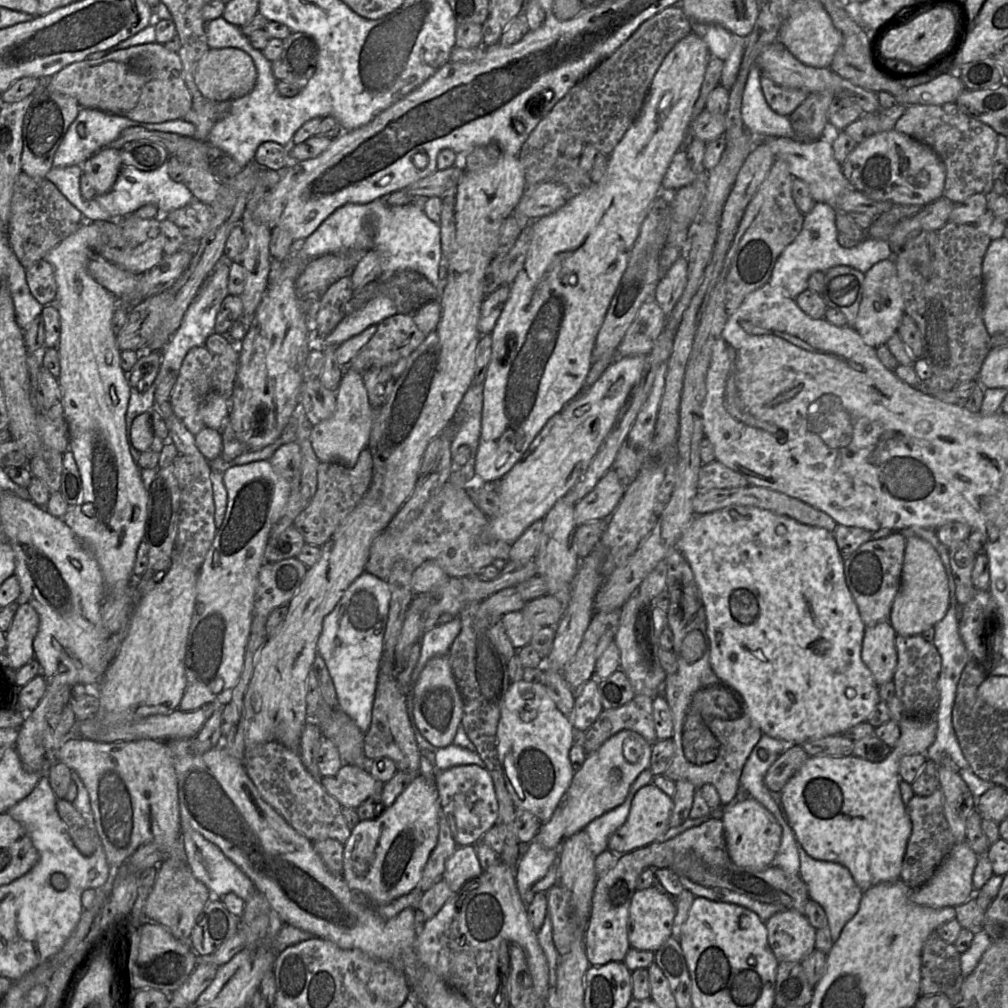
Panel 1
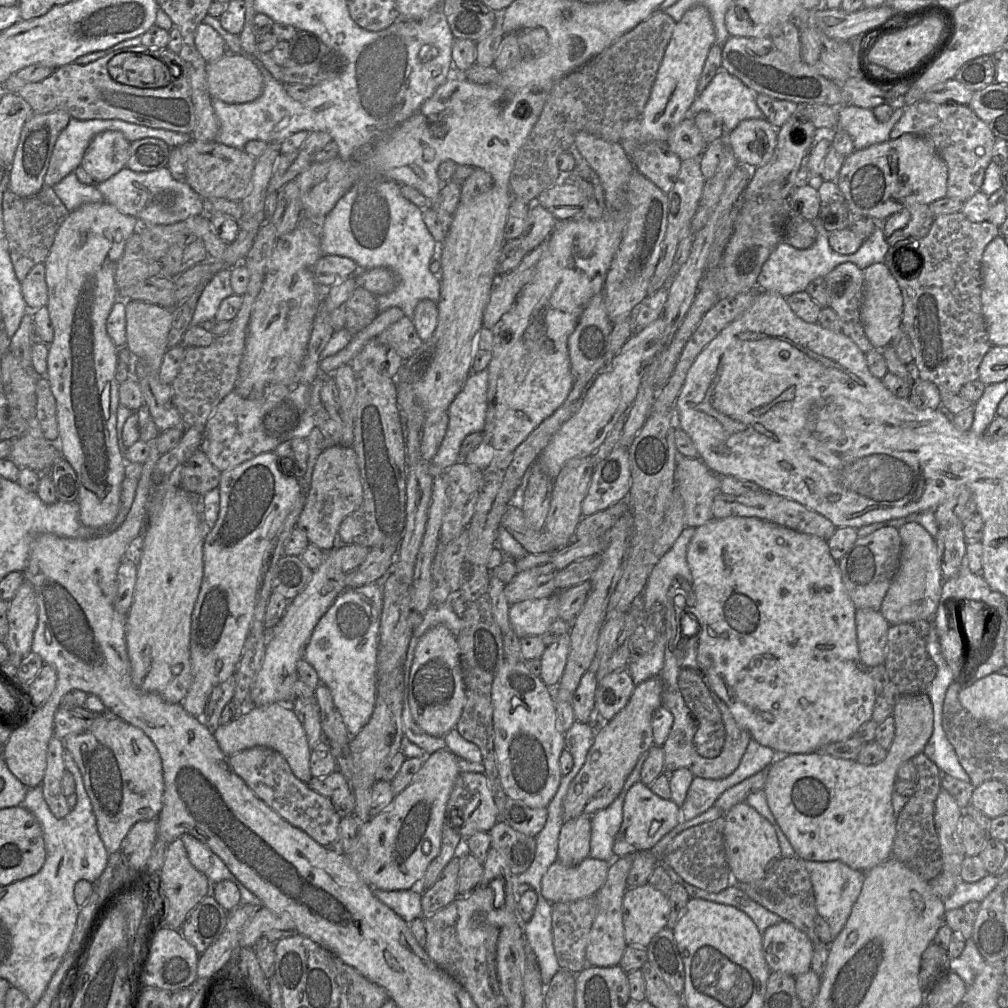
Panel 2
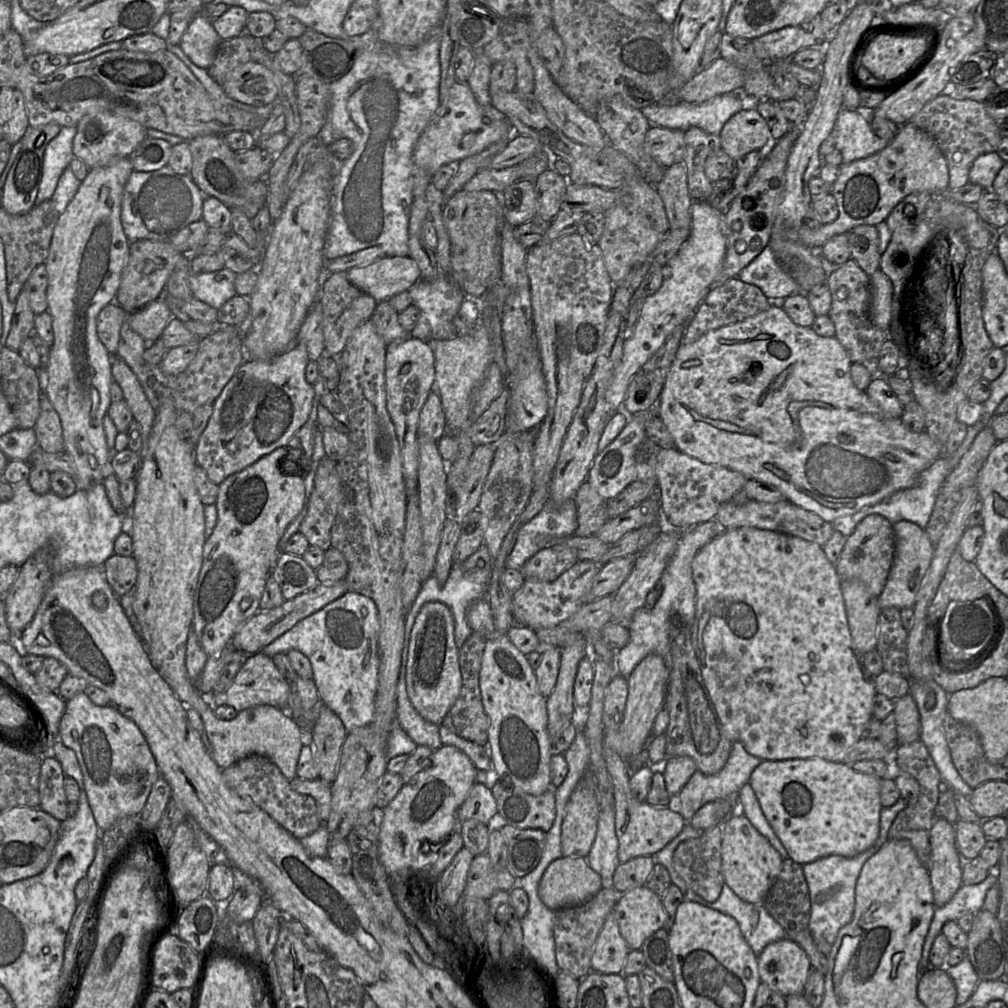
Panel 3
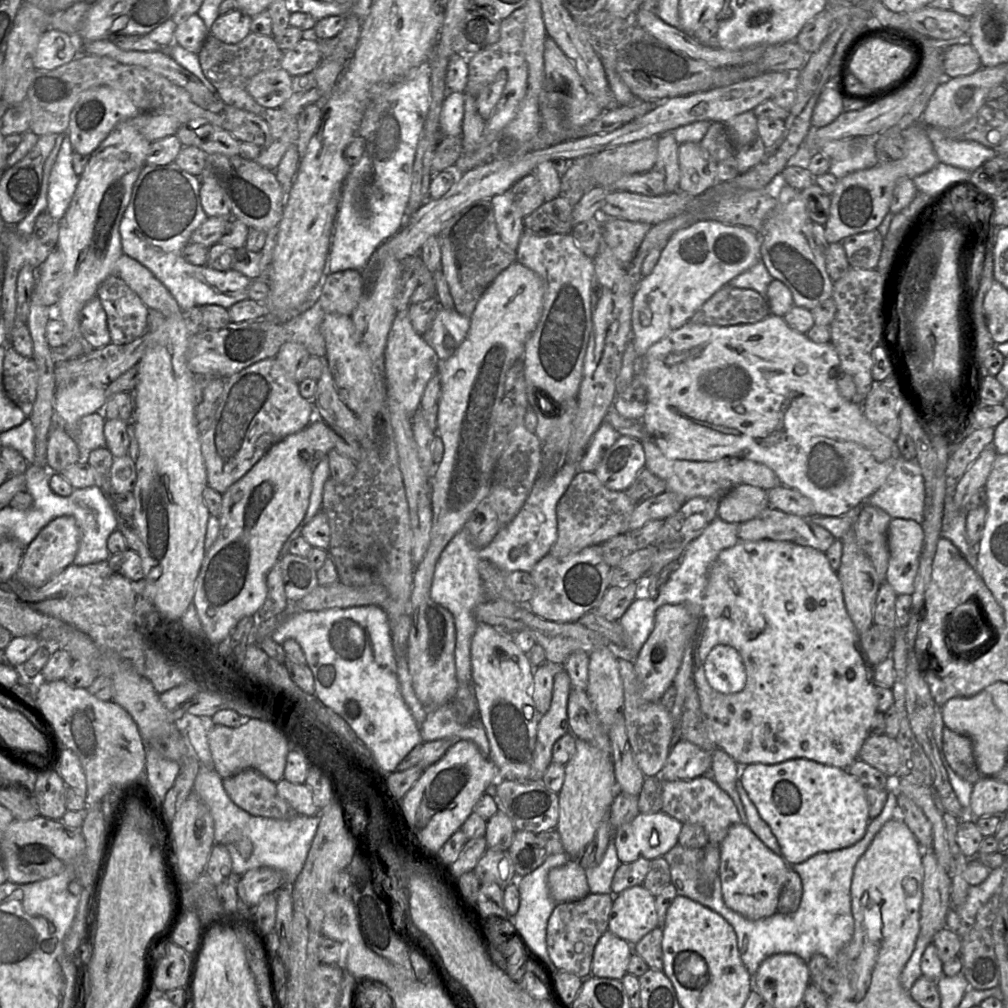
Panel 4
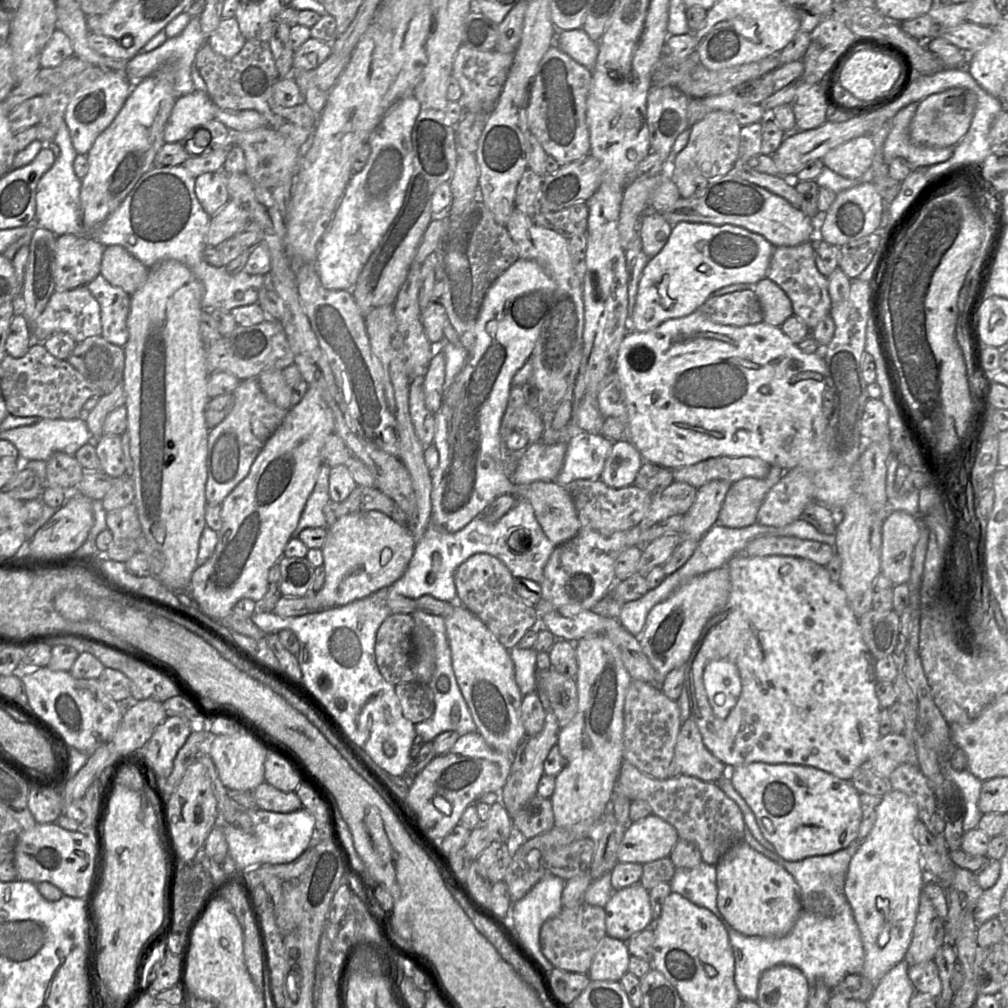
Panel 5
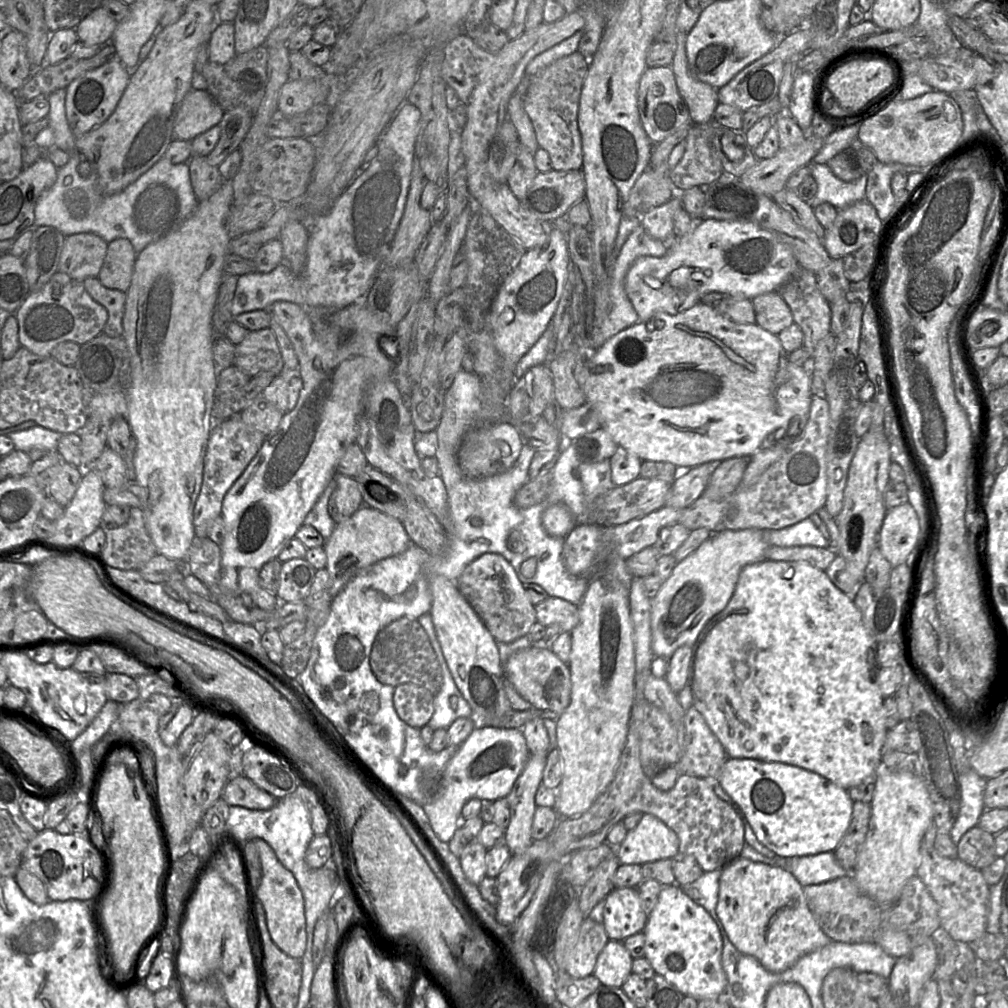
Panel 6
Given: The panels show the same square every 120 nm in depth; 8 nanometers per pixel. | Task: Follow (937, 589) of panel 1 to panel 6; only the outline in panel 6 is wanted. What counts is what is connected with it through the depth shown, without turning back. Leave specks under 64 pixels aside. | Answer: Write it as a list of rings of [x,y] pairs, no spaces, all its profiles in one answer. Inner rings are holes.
[[[906,502],[887,510],[877,546],[890,565],[910,564],[910,554],[918,547],[920,524],[914,507]]]

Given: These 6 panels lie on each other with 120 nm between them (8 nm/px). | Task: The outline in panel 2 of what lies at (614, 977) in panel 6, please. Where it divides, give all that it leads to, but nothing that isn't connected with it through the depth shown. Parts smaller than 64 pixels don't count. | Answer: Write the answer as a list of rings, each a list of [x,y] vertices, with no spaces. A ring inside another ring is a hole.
[[[632,855],[615,857],[610,863],[607,878],[595,894],[597,899],[597,912],[594,918],[588,943],[586,946],[587,966],[609,967],[619,965],[627,947],[624,937],[622,917],[623,898],[627,886],[627,877],[633,862]]]

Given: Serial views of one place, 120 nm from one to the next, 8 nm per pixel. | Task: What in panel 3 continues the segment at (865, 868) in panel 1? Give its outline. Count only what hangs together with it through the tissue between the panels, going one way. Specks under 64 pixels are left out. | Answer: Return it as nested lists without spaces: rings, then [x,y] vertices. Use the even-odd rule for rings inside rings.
[[[910,692],[895,701],[893,713],[896,719],[898,745],[919,740],[921,734],[920,714]],[[812,758],[763,761],[751,774],[749,784],[757,796],[766,819],[785,847],[788,853],[788,858],[798,864],[805,865],[830,855],[841,855],[849,858],[854,857],[875,844],[880,833],[880,813],[883,808],[880,800],[882,779],[883,778],[855,771],[851,765],[843,762],[833,762],[822,758]]]

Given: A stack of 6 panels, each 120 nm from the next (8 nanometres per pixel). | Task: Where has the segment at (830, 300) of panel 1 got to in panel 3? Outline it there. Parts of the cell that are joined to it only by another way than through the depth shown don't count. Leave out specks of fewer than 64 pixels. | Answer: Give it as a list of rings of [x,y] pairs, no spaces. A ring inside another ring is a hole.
[[[850,259],[831,269],[826,283],[832,298],[828,315],[835,325],[834,337],[844,347],[852,363],[862,364],[875,377],[879,375],[879,354],[884,341],[888,339],[888,331],[874,326],[869,320],[869,281],[870,276]]]

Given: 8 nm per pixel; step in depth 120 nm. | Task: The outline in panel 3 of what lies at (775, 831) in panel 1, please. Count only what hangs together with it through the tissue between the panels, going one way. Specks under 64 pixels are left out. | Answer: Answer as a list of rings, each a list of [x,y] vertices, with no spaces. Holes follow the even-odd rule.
[[[740,811],[722,824],[722,869],[724,883],[743,901],[763,904],[773,881],[781,870],[783,858]]]

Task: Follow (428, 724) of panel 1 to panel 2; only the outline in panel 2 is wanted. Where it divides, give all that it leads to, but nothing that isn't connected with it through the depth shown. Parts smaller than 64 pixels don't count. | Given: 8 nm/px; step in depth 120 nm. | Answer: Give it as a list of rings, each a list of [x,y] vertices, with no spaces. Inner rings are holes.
[[[442,624],[431,627],[419,638],[410,670],[409,705],[413,719],[427,734],[444,738],[456,727],[465,702],[465,684],[456,636]]]

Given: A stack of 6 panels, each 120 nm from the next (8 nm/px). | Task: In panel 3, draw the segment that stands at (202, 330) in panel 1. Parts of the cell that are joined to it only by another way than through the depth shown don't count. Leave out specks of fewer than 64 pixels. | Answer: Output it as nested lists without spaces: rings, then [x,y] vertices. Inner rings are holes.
[[[224,267],[215,272],[191,274],[188,282],[196,299],[219,309],[230,298],[237,295],[234,286],[235,278],[236,273]]]

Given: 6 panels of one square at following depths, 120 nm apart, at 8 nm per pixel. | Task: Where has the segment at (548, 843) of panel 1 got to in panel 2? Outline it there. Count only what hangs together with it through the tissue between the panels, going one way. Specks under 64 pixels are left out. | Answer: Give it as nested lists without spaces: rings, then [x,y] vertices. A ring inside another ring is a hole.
[[[649,678],[637,684],[627,705],[595,731],[585,763],[570,783],[564,799],[564,822],[581,815],[593,816],[597,811],[607,808],[618,797],[639,757],[654,745],[652,717],[661,705],[661,678]]]

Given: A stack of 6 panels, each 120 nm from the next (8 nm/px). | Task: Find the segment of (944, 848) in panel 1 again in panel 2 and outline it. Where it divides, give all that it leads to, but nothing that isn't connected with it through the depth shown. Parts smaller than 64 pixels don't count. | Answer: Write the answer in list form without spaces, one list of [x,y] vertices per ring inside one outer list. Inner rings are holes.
[[[924,752],[917,754],[912,761],[918,772],[917,790],[897,816],[892,856],[923,880],[930,881],[943,871],[943,855],[934,821],[935,803],[942,788],[943,774]]]

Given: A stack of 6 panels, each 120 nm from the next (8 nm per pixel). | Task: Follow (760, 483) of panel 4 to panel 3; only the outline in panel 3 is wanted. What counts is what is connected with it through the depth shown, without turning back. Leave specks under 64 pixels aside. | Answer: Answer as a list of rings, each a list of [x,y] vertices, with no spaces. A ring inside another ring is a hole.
[[[662,448],[656,463],[657,496],[661,503],[661,519],[665,526],[685,530],[712,520],[719,508],[740,491],[748,478],[722,466],[703,463],[676,448]]]

